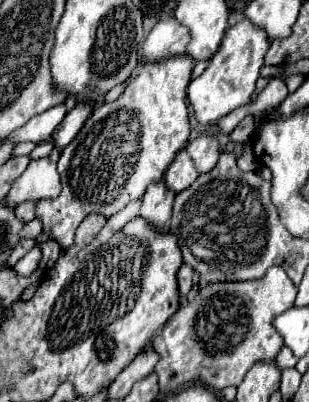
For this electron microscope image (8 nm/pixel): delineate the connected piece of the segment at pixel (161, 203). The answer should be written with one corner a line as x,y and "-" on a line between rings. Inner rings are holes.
163,180
147,186
147,192
143,196
143,204
139,210
139,216
143,216
147,222
151,222
155,228
165,230
169,218
171,218
171,206
173,206
173,192
167,192
167,186

